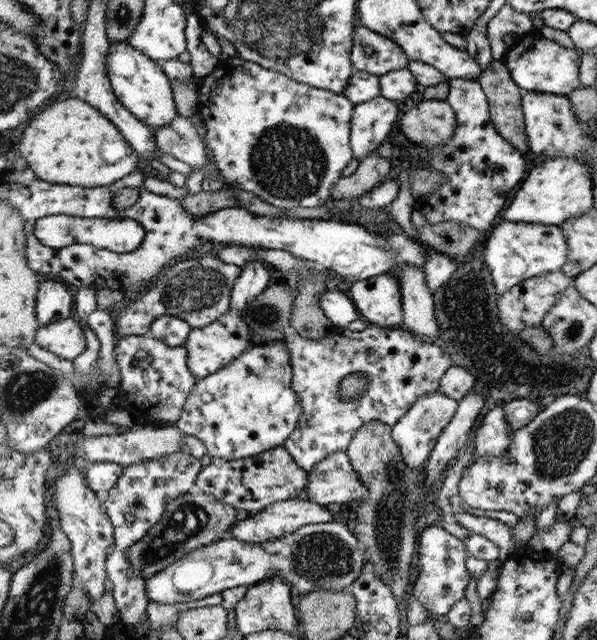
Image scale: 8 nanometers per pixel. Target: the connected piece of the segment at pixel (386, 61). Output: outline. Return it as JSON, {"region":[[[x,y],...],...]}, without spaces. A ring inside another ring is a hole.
{"region":[[[362,25],[353,32],[350,59],[354,69],[365,70],[378,77],[392,70],[408,68],[411,61],[393,39]]]}

